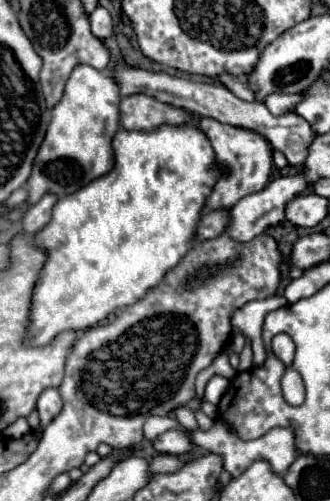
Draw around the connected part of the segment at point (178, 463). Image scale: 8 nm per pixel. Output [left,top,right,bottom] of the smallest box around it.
[150,455,186,473]

